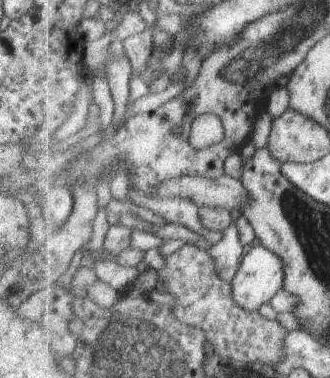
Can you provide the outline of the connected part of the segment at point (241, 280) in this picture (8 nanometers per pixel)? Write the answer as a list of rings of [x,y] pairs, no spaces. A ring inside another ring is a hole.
[[[267,246],[251,248],[242,259],[232,281],[235,301],[246,310],[261,309],[285,284],[285,263]]]

